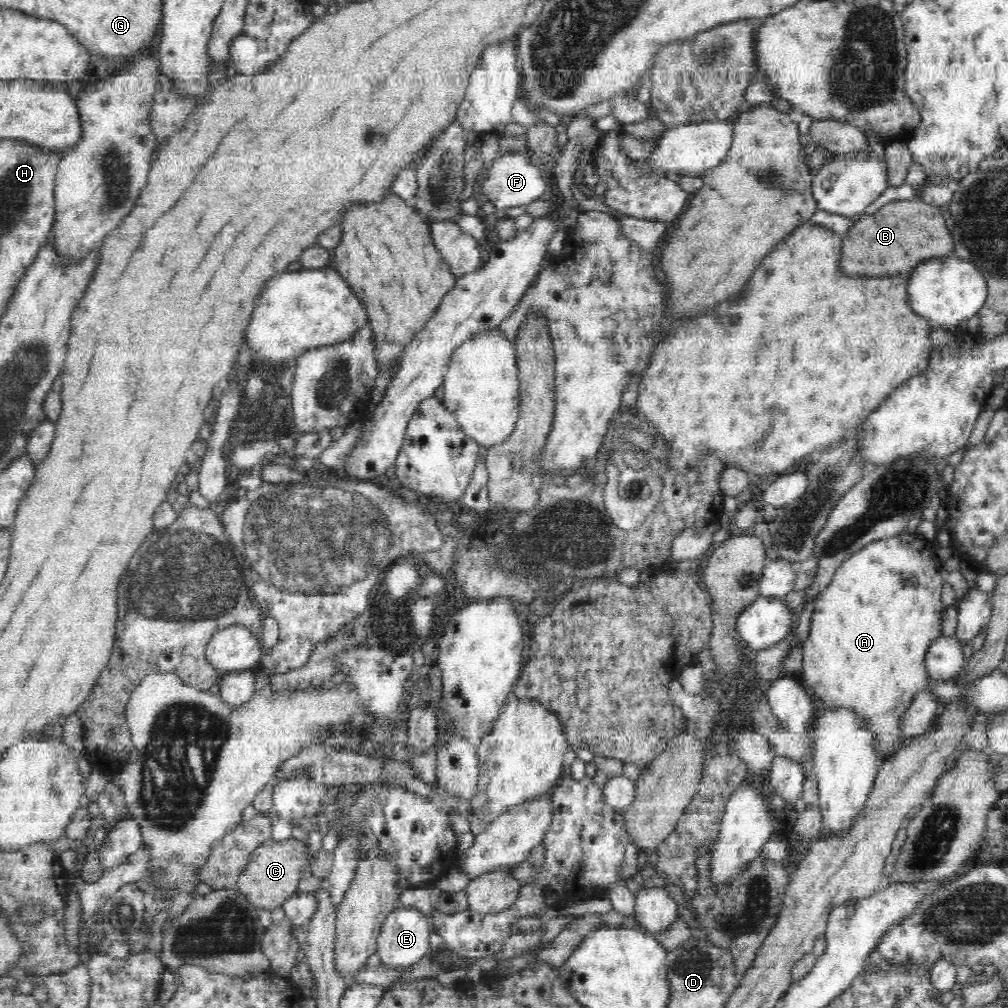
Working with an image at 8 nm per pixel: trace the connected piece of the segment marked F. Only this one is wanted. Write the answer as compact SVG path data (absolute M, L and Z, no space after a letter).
M508 153L505 155L498 155L496 159L493 160L492 166L489 169L486 179L483 180L481 195L479 197L479 202L481 198L488 200L495 210L508 210L513 206L520 206L522 204L530 204L536 199L540 198L540 195L546 190L546 181L544 181L544 176L540 172L540 167L537 165L537 160L533 158L526 158L522 155Z

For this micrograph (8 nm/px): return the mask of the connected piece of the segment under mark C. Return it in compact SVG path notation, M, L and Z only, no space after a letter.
M294 837L283 841L271 840L259 846L253 854L255 857L249 862L242 876L237 882L237 888L247 895L247 899L269 911L283 907L286 900L294 897L302 877L309 871L310 848L302 840Z

